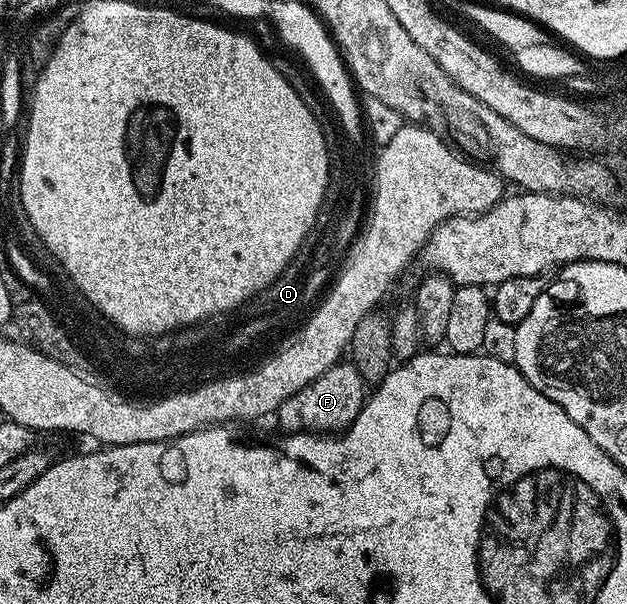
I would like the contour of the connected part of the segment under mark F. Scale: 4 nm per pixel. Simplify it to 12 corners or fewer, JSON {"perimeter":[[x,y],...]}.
{"perimeter":[[350,363],[329,367],[281,403],[282,432],[335,435],[368,386]]}

